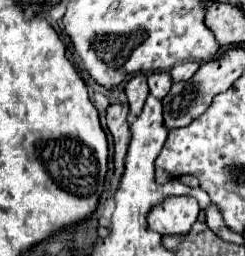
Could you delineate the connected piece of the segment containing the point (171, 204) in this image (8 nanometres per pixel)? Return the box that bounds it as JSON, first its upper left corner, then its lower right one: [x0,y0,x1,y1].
[147,197,199,235]

